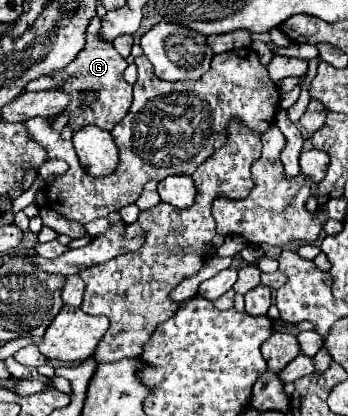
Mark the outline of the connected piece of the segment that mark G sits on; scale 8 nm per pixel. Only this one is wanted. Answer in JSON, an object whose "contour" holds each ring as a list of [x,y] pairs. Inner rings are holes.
{"contour":[[[100,17],[90,19],[88,27],[86,27],[84,49],[76,55],[76,59],[70,65],[66,65],[64,69],[58,69],[52,75],[48,75],[50,79],[64,81],[64,85],[58,87],[58,89],[64,91],[70,97],[70,103],[62,111],[62,115],[70,117],[68,127],[72,131],[78,131],[86,125],[98,125],[106,131],[112,131],[112,127],[124,119],[124,115],[128,113],[130,103],[132,103],[132,85],[128,85],[122,79],[124,69],[126,69],[126,59],[120,57],[118,51],[114,49],[114,45],[106,43],[106,39],[100,35]],[[84,89],[98,93],[98,99],[88,109],[80,109],[80,95],[78,93],[84,91]]]}

